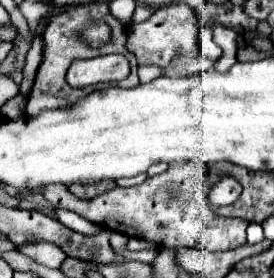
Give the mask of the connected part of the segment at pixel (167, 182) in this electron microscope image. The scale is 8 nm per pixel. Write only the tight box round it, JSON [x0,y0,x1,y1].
[42,163,248,251]

